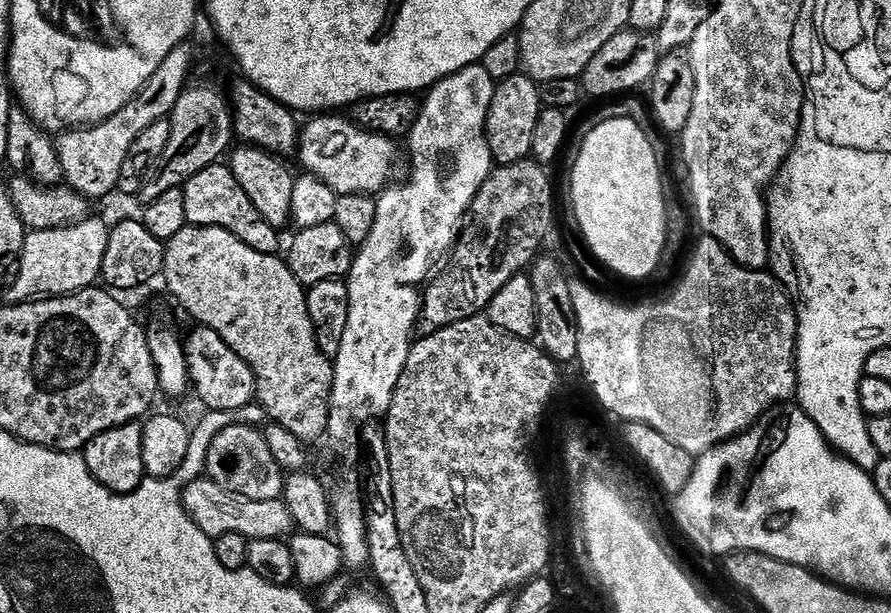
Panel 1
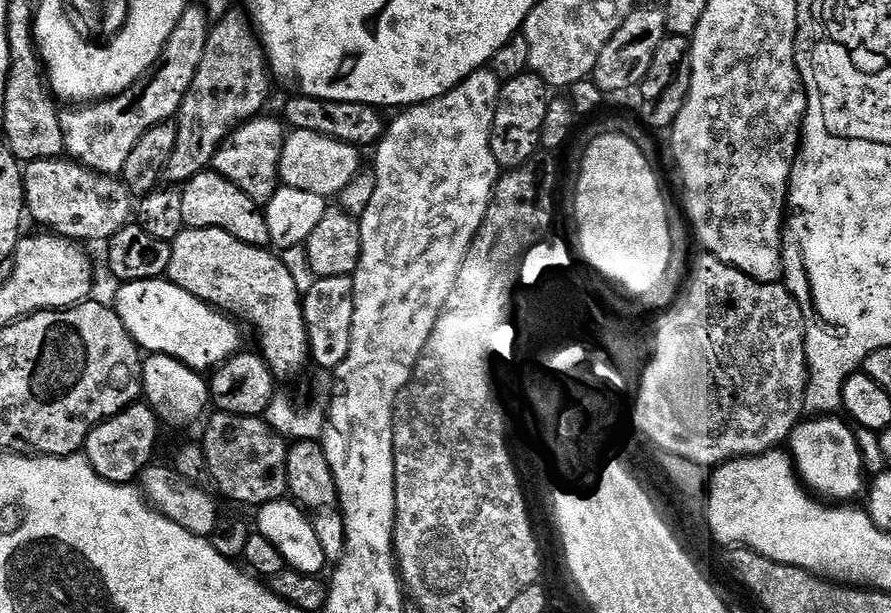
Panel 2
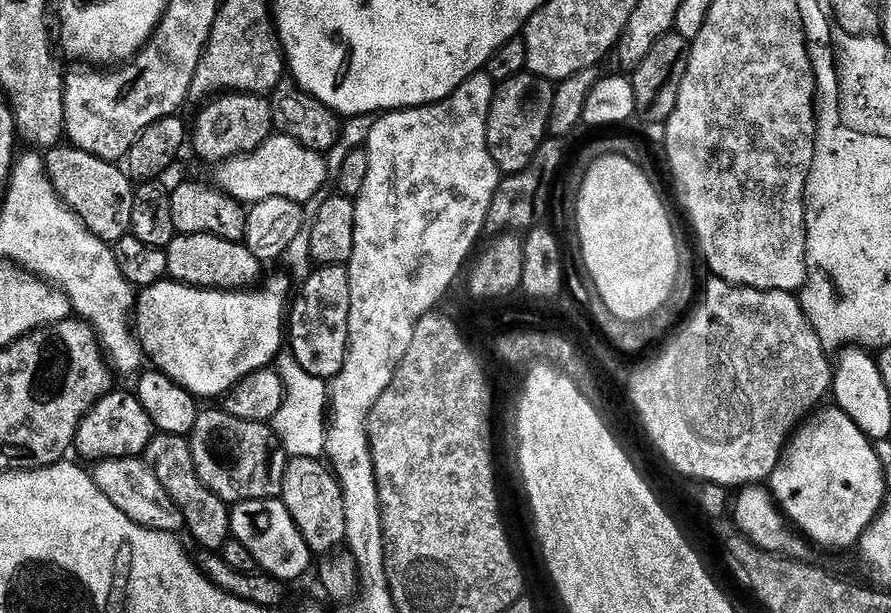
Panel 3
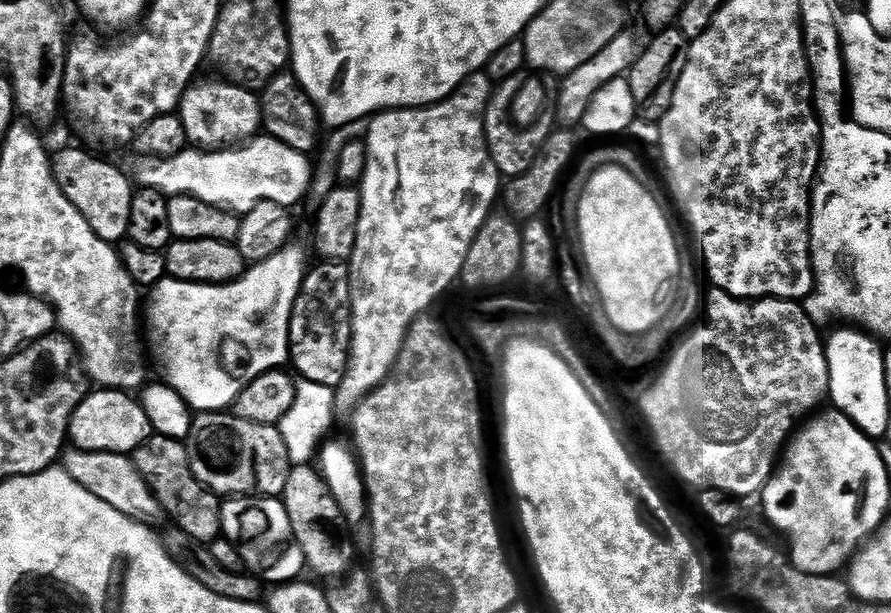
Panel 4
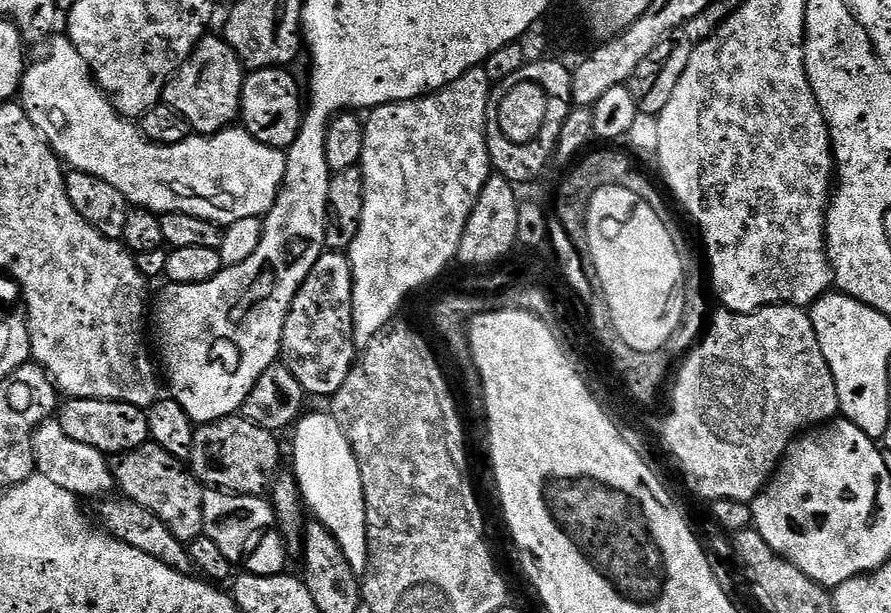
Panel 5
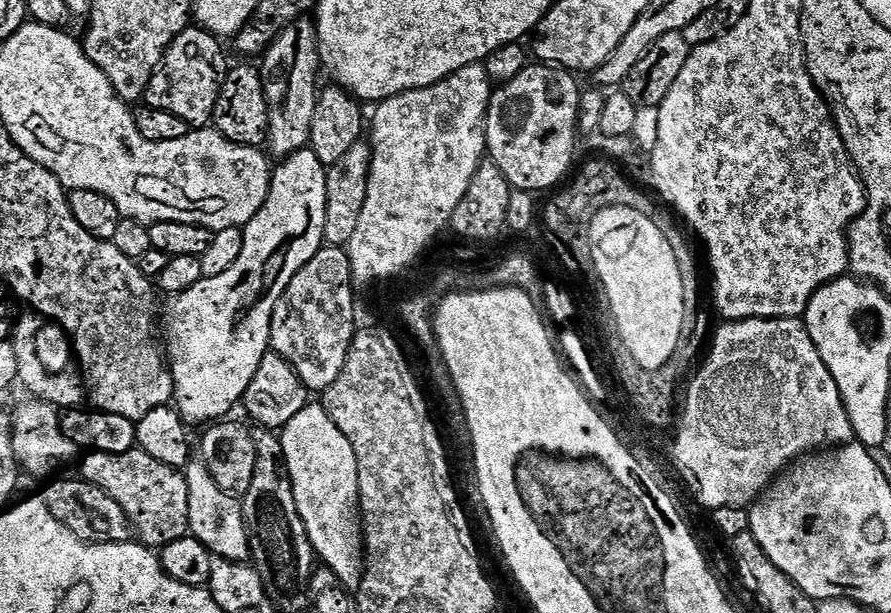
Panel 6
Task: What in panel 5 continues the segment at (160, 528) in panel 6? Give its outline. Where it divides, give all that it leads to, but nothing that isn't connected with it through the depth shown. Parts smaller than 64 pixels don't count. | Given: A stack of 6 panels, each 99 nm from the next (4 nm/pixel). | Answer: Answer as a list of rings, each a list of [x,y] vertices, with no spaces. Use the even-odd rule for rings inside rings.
[[[149,442],[133,452],[123,453],[119,460],[120,465],[115,465],[114,475],[127,499],[158,514],[161,522],[179,540],[191,542],[204,535],[205,489],[186,467],[183,459],[168,453],[160,444]]]

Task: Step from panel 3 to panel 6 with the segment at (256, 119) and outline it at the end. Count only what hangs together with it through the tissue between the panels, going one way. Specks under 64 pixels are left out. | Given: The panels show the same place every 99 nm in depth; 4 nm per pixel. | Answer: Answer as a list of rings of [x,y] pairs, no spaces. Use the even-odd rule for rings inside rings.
[[[189,26],[174,38],[164,60],[150,78],[143,99],[158,110],[170,110],[178,118],[186,118],[189,126],[208,126],[213,123],[224,79],[228,77],[230,63],[224,53],[221,37],[199,26]]]

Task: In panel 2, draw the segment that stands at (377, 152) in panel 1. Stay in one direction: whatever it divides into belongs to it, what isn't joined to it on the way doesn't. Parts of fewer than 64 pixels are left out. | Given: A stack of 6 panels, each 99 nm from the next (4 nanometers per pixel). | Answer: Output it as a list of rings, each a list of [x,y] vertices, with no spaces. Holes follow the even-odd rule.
[[[292,130],[285,135],[284,149],[280,154],[280,179],[283,187],[294,190],[310,190],[310,194],[318,194],[325,198],[339,197],[341,190],[354,178],[361,167],[357,145],[347,144],[322,134],[314,134],[310,130]]]

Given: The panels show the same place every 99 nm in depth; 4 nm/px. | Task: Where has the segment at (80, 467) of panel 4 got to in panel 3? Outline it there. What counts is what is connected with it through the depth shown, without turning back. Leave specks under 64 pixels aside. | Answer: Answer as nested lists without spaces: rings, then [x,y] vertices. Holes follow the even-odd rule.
[[[143,459],[101,460],[95,465],[95,468],[96,484],[110,498],[110,502],[114,502],[114,506],[118,506],[118,510],[122,510],[122,514],[126,514],[126,518],[130,518],[135,524],[141,524],[143,528],[153,528],[159,532],[180,534],[185,531],[184,511],[180,508],[177,497],[173,493],[167,492],[162,486],[162,482],[158,482],[154,470]]]

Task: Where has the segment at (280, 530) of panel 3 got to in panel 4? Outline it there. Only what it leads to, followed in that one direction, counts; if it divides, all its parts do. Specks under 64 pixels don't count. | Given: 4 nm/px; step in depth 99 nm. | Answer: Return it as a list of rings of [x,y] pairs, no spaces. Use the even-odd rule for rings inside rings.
[[[259,494],[225,499],[220,505],[220,531],[223,539],[240,549],[245,569],[261,581],[269,580],[269,585],[295,581],[306,568],[302,546],[292,536],[283,499]]]

